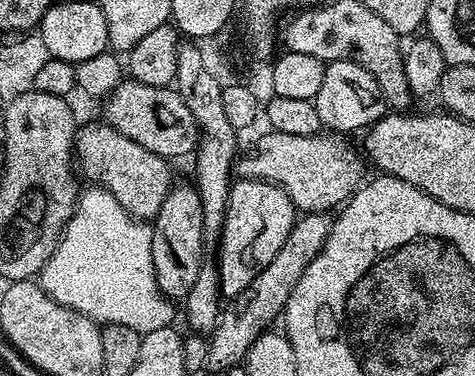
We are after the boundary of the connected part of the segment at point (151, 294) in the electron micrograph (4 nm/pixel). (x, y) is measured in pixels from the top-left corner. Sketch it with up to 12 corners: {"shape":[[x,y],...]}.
{"shape":[[81,191],[38,283],[101,326],[173,323],[152,224]]}

